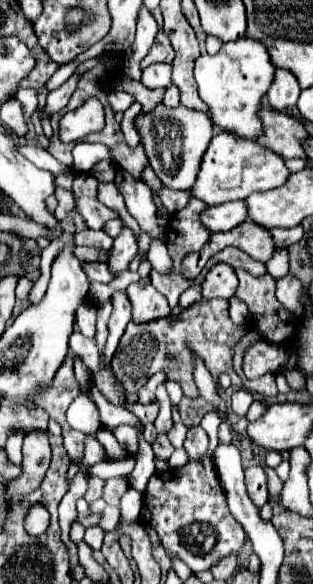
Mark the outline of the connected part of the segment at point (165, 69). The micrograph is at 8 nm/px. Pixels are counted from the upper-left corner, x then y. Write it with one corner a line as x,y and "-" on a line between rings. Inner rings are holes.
151,64
143,70
141,82
147,88
167,88
171,84
171,64

